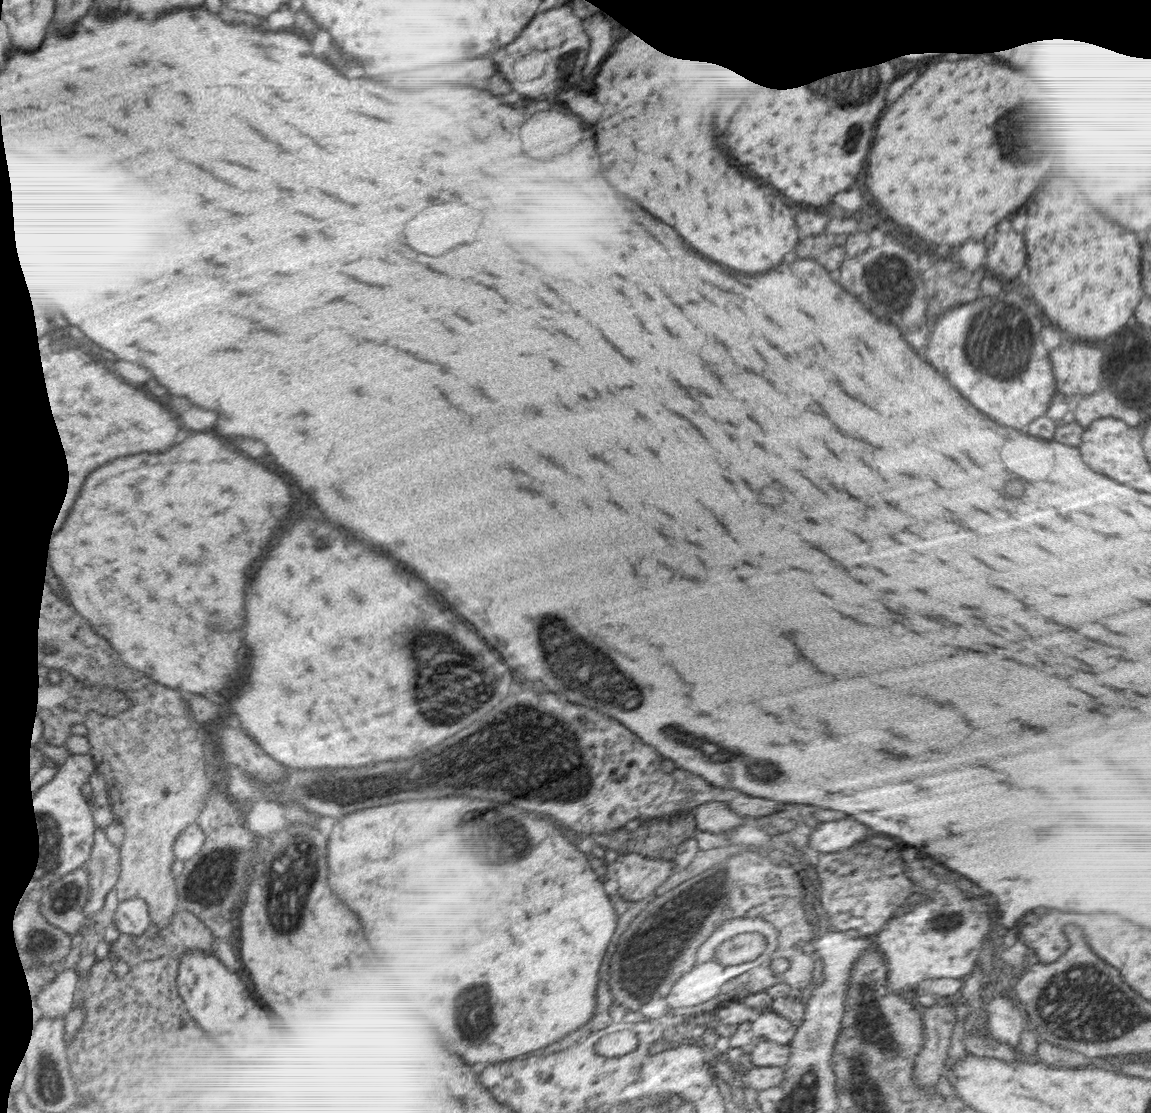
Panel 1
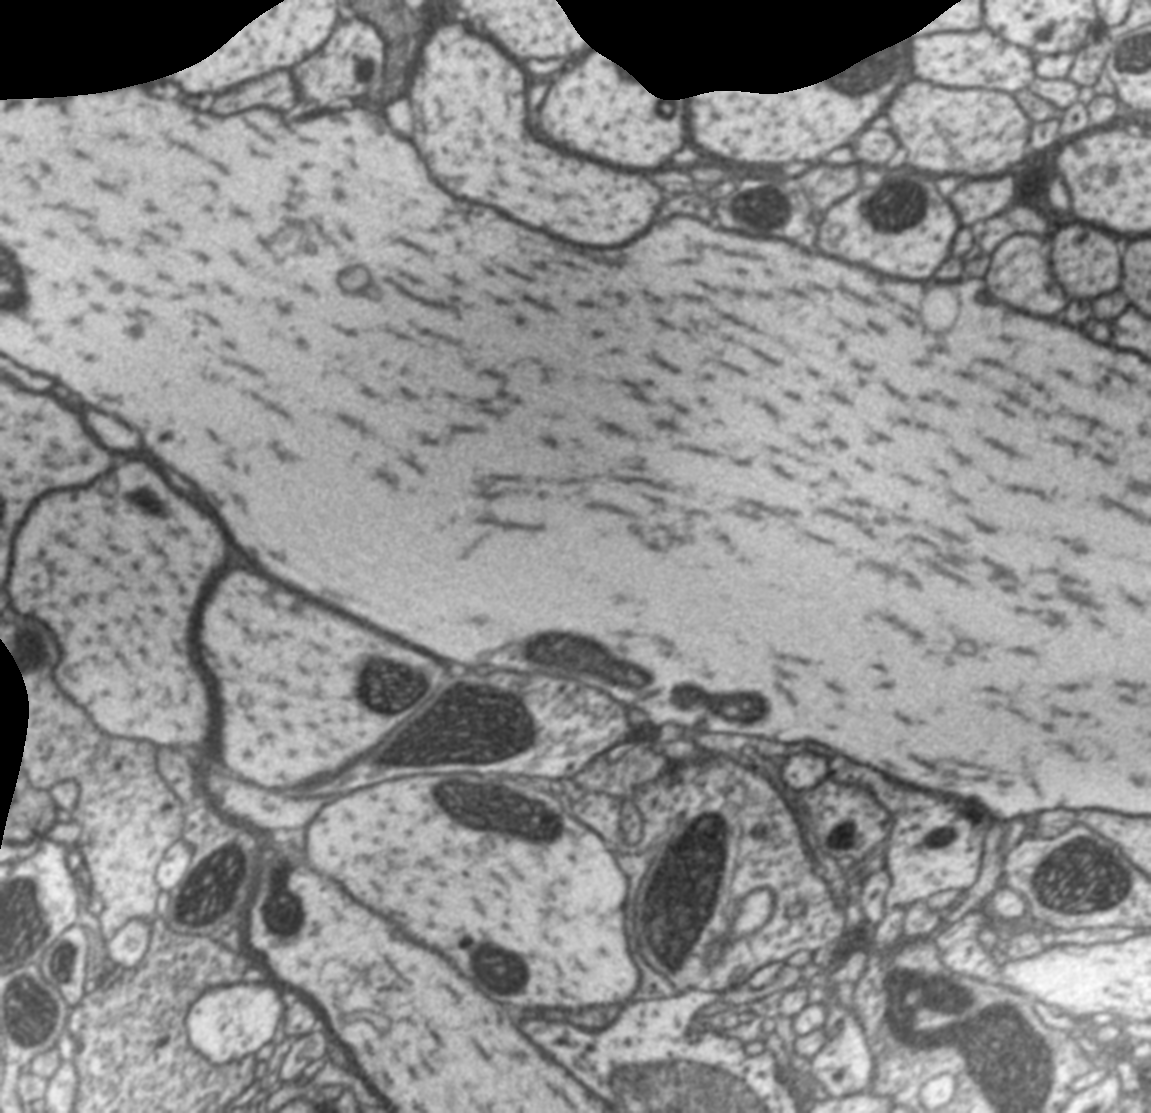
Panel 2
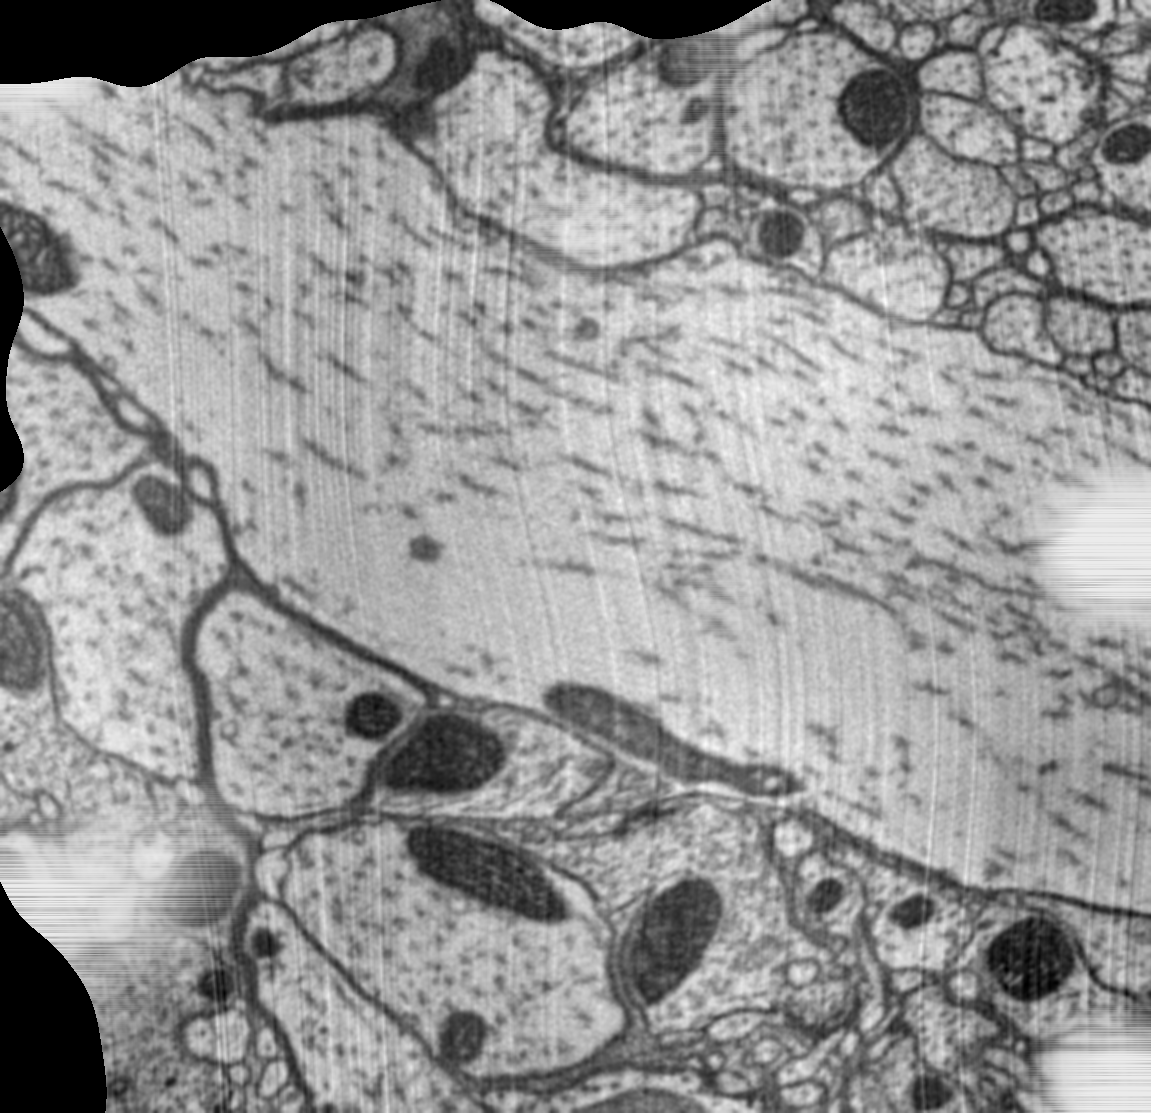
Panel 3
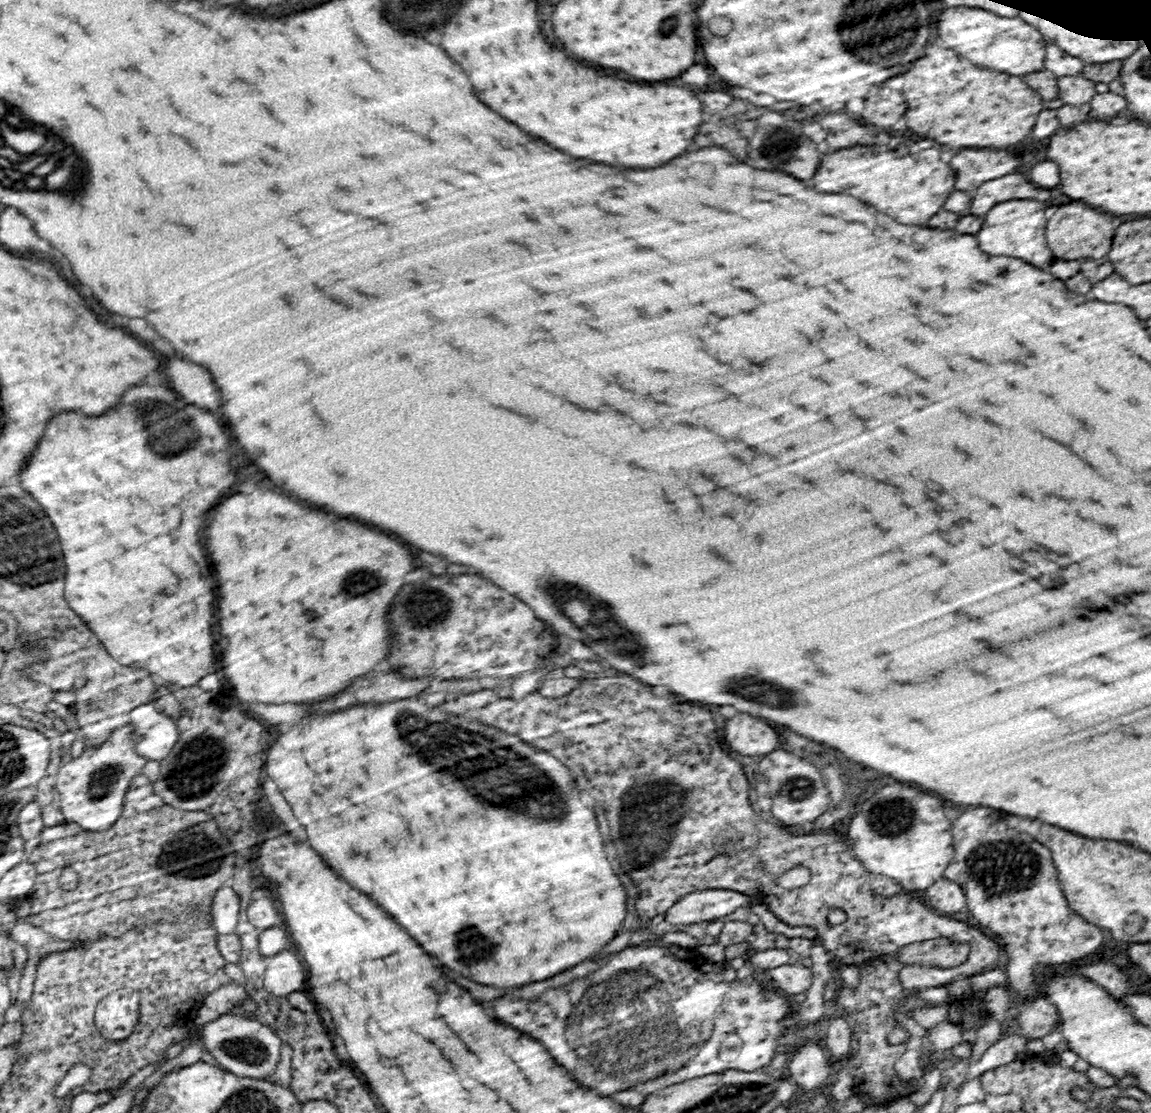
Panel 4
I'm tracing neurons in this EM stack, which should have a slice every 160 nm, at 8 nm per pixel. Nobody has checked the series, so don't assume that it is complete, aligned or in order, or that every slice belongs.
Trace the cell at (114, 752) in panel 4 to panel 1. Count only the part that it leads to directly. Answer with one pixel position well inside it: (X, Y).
(130, 918)

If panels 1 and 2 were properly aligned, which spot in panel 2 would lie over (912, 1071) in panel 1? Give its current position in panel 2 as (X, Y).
(925, 984)

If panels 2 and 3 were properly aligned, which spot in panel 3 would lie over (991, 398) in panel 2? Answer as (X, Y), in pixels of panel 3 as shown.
(992, 436)

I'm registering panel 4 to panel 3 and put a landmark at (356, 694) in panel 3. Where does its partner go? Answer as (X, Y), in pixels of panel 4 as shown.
(333, 557)

